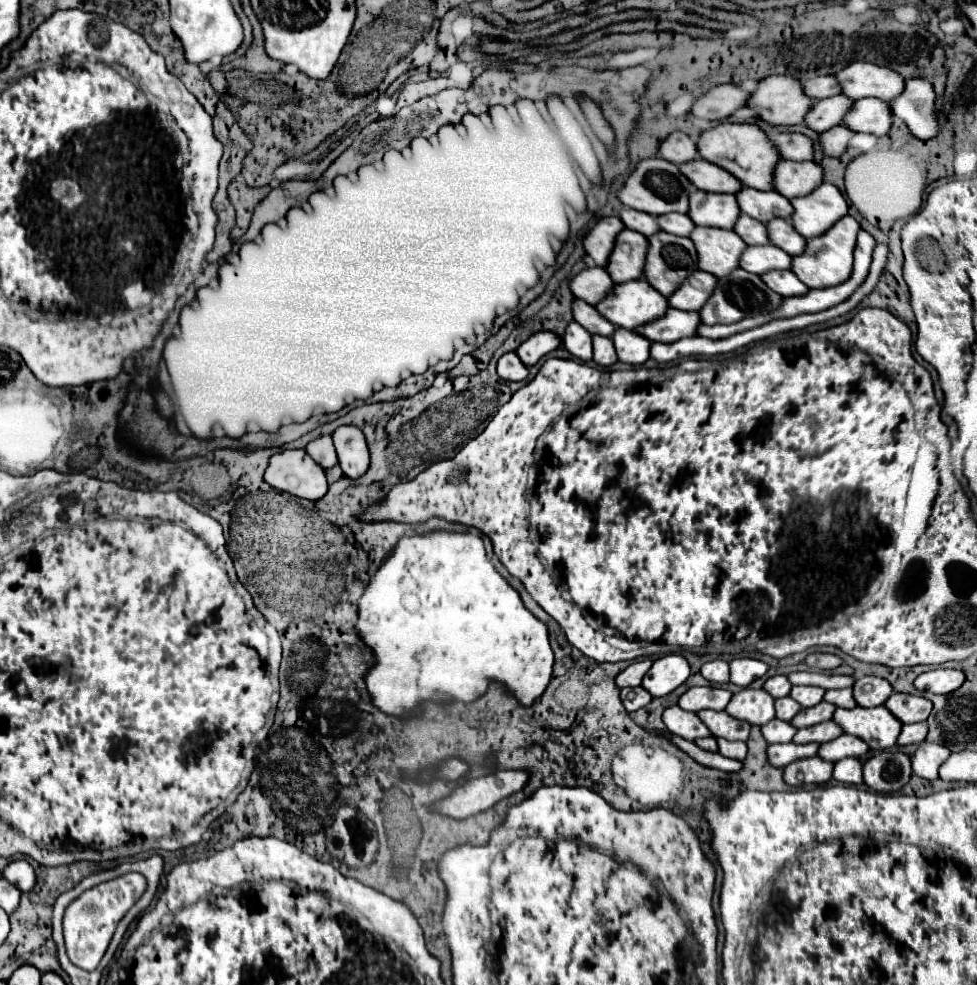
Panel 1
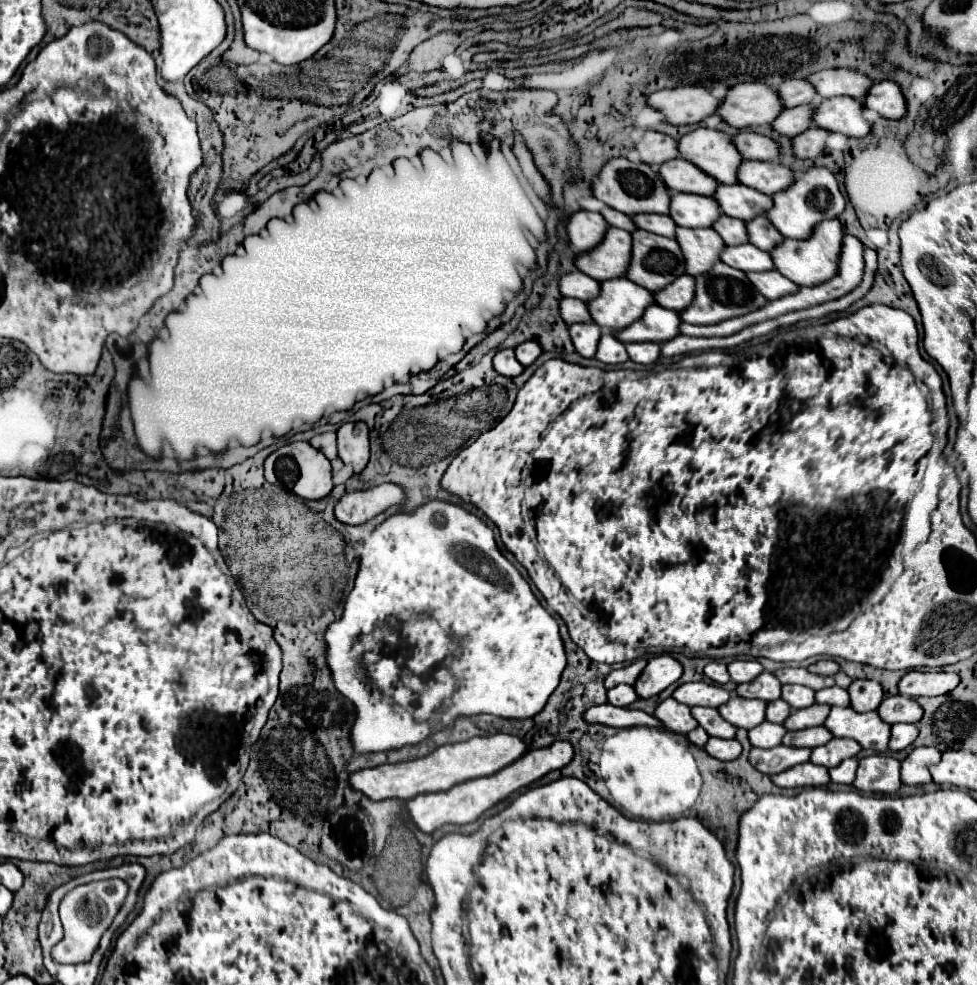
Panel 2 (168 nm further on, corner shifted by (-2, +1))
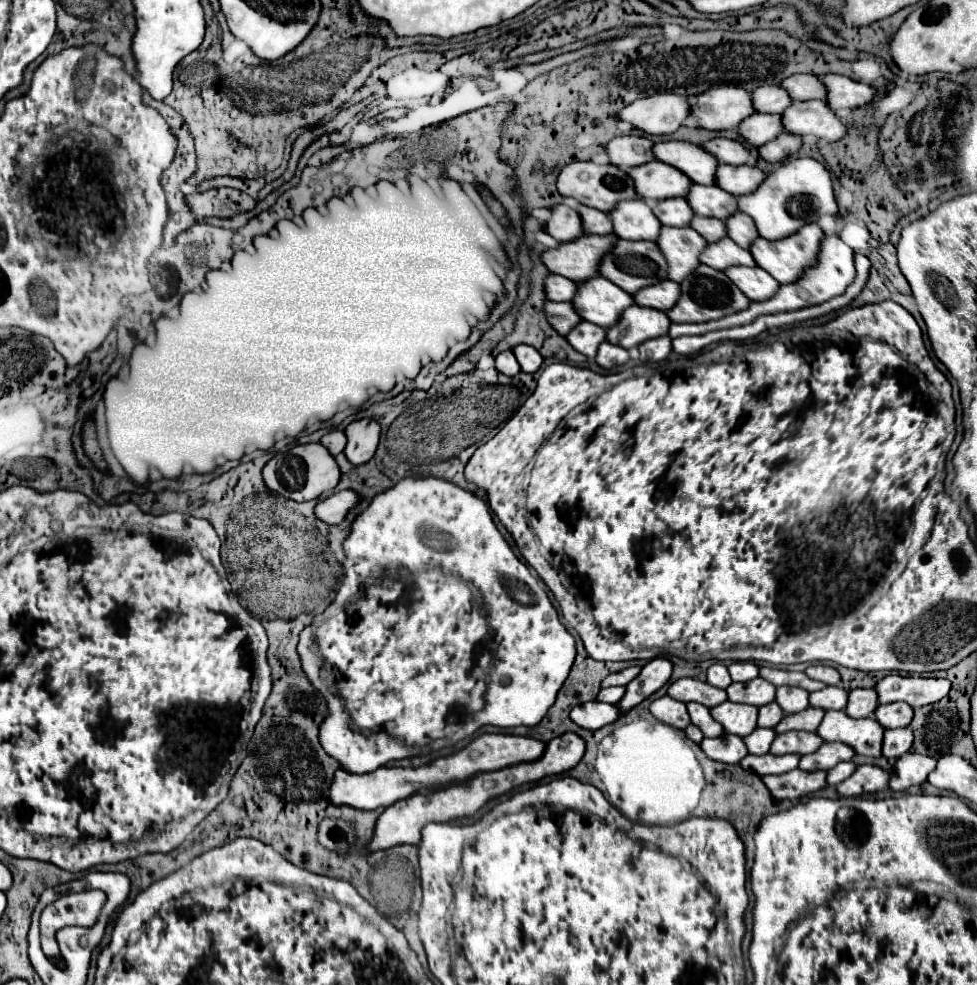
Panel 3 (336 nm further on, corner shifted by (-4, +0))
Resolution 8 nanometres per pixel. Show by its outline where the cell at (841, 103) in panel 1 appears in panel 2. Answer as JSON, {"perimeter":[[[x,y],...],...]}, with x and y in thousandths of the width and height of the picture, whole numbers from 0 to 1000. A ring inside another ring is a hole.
{"perimeter":[[[824,106],[824,108],[814,108],[806,110],[797,116],[795,124],[791,124],[791,132],[803,138],[816,138],[820,132],[826,132],[832,128],[832,112],[836,112],[836,106]]]}

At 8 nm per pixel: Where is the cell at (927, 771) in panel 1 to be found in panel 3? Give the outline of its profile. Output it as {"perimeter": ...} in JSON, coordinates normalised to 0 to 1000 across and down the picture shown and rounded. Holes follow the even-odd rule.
{"perimeter":[[[926,764],[922,766],[914,781],[910,783],[910,801],[914,803],[926,803],[934,797],[943,797],[949,793],[949,787],[957,781],[959,773],[949,766],[937,766]]]}

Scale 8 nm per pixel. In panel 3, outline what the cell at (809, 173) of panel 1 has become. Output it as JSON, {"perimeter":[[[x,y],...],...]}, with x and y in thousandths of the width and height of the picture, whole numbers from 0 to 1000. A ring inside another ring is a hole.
{"perimeter":[[[736,168],[736,174],[732,174],[732,186],[734,190],[740,190],[740,194],[748,198],[765,198],[777,190],[777,186],[783,182],[783,176],[769,168]]]}

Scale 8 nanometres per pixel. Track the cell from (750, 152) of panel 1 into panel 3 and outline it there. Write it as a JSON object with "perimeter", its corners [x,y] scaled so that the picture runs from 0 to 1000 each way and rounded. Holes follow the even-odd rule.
{"perimeter":[[[701,143],[670,145],[668,157],[672,163],[699,174],[709,186],[715,188],[732,186],[732,172],[736,163],[718,149],[713,149],[711,145],[701,145]]]}

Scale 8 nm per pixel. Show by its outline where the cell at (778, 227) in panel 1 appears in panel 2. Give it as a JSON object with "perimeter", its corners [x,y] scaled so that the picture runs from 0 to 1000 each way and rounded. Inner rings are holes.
{"perimeter":[[[775,219],[769,225],[765,225],[765,236],[767,236],[767,244],[771,250],[787,256],[793,250],[797,250],[803,240],[787,225],[785,219]]]}

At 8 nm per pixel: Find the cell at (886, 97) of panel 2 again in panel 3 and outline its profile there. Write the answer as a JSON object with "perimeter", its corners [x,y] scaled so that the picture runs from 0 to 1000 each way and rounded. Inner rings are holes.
{"perimeter":[[[846,74],[846,76],[840,76],[838,80],[840,84],[849,86],[844,103],[851,105],[851,111],[877,111],[887,107],[896,96],[896,92],[889,86],[873,82],[863,76]]]}

